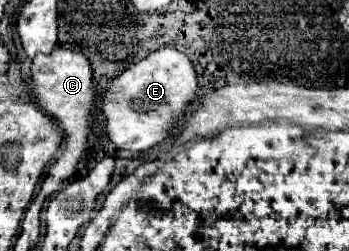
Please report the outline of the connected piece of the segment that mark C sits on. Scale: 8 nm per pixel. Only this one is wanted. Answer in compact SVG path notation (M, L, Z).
M55 48L51 54L37 54L31 64L33 74L33 92L39 98L39 106L45 108L47 114L55 116L65 130L65 152L55 160L48 175L59 180L70 180L77 176L77 164L81 154L87 148L89 120L95 104L95 88L93 88L93 68L87 56L79 50Z

